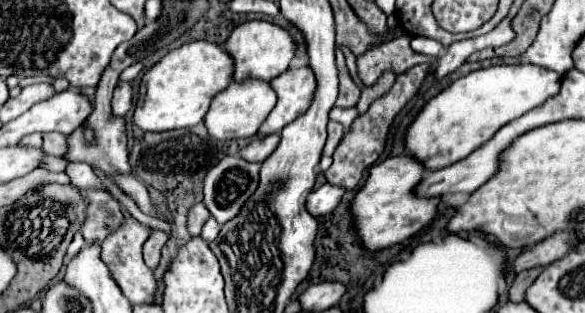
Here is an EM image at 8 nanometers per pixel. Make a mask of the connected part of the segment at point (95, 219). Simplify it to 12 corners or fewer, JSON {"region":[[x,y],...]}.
{"region":[[101,188],[81,190],[85,242],[119,228],[119,202]]}

